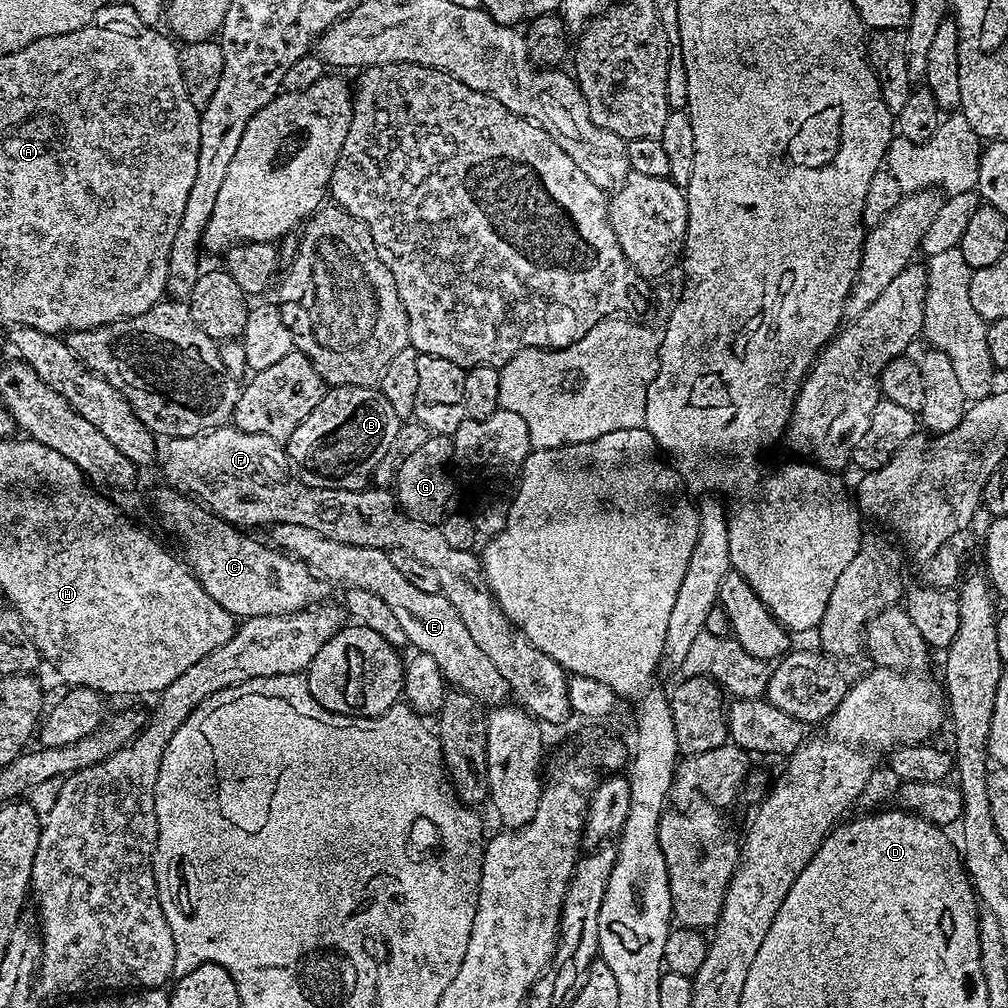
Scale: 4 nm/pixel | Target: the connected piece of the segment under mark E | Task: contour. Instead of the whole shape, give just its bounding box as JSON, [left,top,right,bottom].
[271,524,509,706]

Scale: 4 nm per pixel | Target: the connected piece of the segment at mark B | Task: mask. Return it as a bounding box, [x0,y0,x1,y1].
[286,386,402,490]

